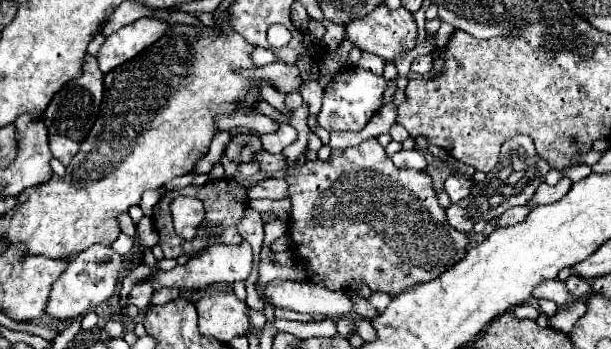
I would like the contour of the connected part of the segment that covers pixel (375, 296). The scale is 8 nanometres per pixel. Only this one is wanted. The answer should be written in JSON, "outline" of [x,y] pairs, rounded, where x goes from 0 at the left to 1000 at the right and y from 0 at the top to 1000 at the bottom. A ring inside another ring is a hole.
{"outline":[[[607,840],[607,851],[604,851],[604,862],[614,874],[614,885],[617,885],[620,897],[630,891],[630,880],[637,874],[640,857],[643,857],[643,845],[633,845],[633,840]]]}

